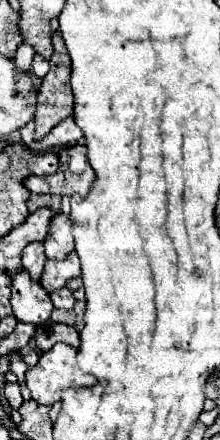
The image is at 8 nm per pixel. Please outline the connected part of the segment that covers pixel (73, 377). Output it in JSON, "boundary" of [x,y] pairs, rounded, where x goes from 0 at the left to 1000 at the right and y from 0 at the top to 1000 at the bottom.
{"boundary":[[[250,782],[223,800],[195,800],[177,823],[123,841],[123,882],[159,914],[241,923],[277,909],[277,886],[323,877],[423,877],[432,855],[386,850],[350,832],[350,795],[305,782]]]}

